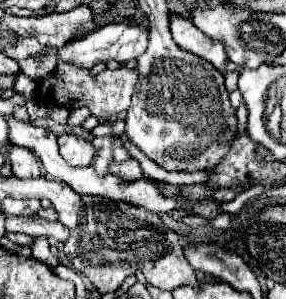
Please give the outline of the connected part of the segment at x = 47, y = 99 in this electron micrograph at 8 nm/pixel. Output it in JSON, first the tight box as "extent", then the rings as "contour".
{"extent":[35,61,139,119],"contour":[[[59,61],[57,69],[51,73],[51,77],[47,81],[39,81],[35,97],[37,97],[37,101],[41,101],[45,105],[65,107],[69,111],[79,109],[79,107],[87,107],[91,111],[91,115],[97,119],[113,119],[119,111],[129,109],[137,77],[139,77],[137,69],[129,69],[129,67],[105,69],[97,75],[93,75],[87,69]]]}

